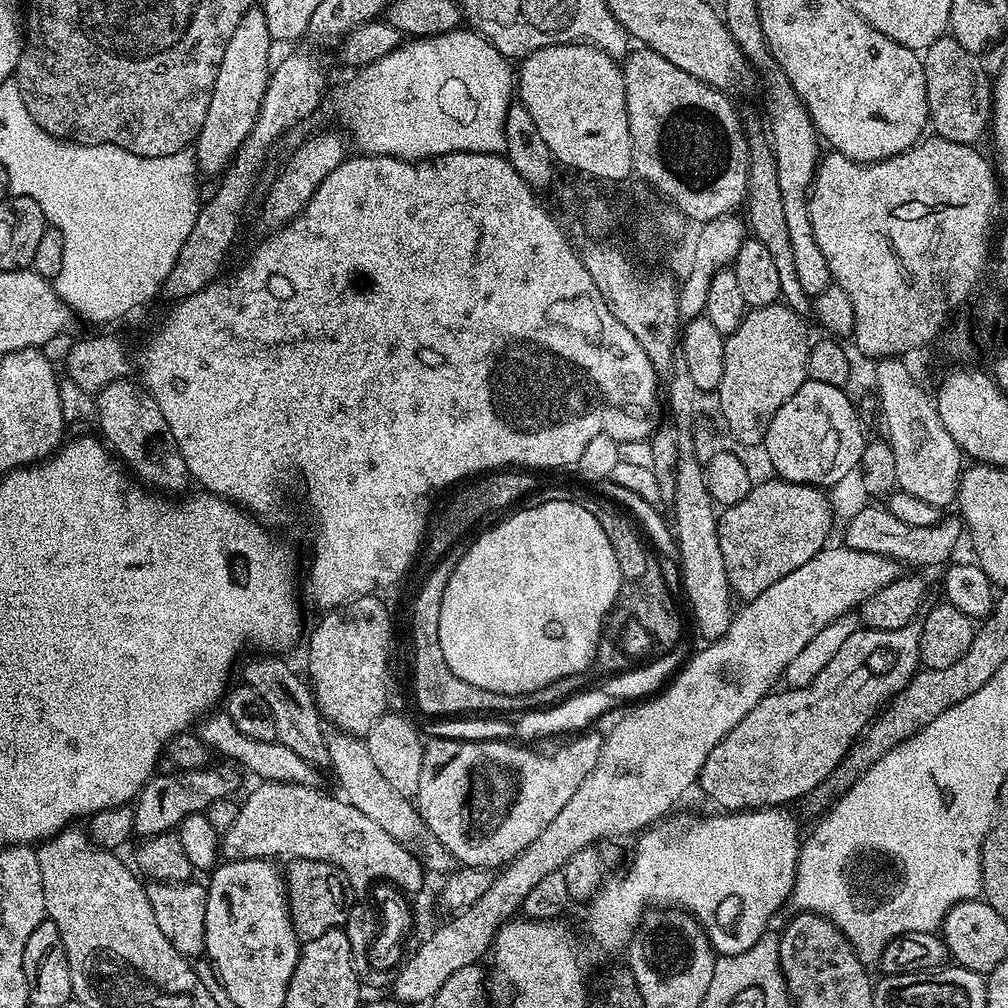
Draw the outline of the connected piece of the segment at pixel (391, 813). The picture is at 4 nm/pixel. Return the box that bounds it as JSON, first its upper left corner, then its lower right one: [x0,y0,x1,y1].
[328,730,458,874]

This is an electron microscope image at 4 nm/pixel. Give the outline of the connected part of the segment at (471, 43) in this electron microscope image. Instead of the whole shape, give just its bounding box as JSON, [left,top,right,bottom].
[336,30,514,160]

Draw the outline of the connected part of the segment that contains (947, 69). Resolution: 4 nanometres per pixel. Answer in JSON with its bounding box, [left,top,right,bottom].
[922,34,993,145]

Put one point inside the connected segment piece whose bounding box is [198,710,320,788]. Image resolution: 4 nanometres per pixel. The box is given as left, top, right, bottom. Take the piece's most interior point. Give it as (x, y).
(270, 761)

